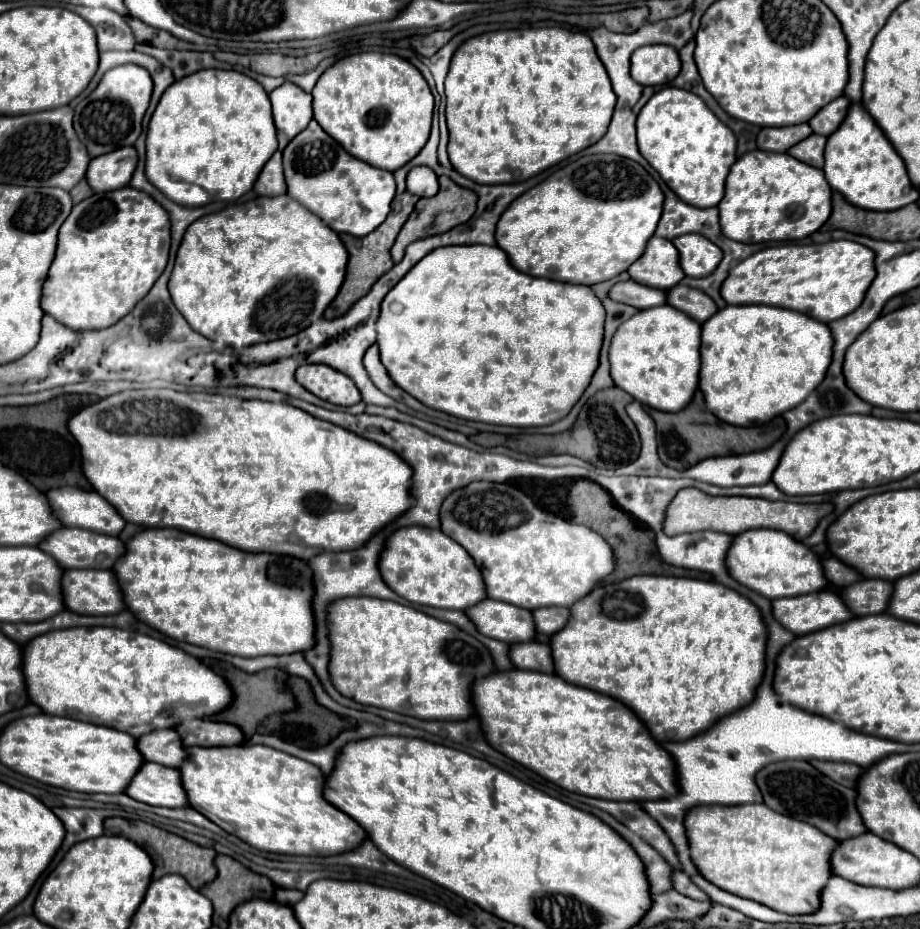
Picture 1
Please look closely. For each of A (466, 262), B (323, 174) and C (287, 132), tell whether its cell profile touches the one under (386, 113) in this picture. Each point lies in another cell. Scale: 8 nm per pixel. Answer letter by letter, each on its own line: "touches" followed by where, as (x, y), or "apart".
A: apart
B: touches (349, 152)
C: touches (312, 107)

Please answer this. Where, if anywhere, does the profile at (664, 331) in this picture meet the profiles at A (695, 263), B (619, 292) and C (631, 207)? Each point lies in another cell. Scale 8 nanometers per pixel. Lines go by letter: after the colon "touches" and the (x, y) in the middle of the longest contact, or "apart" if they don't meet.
A: apart
B: touches (652, 306)
C: apart

